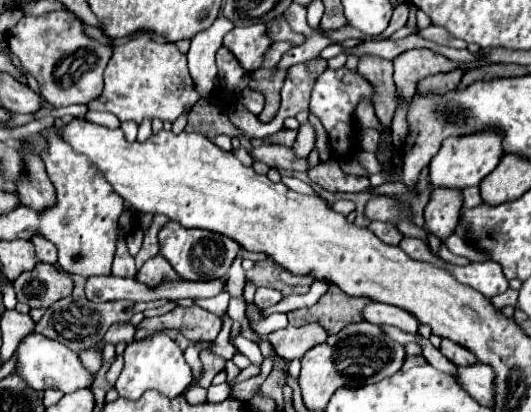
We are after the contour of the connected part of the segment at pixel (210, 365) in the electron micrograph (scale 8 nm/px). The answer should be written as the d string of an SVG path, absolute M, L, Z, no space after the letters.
M201 350L201 362L203 362L203 378L199 382L193 382L193 386L209 388L211 380L215 378L215 374L225 370L225 360L221 356L209 352L209 350Z

